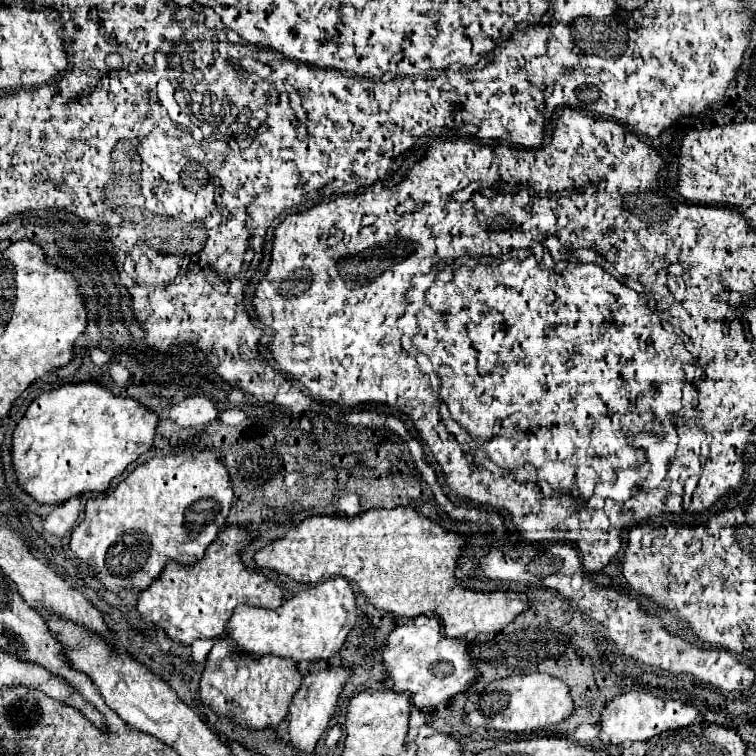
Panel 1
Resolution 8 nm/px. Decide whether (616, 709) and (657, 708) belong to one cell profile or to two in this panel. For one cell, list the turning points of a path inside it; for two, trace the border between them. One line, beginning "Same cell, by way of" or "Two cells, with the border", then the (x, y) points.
Same cell, by way of (637, 710)

